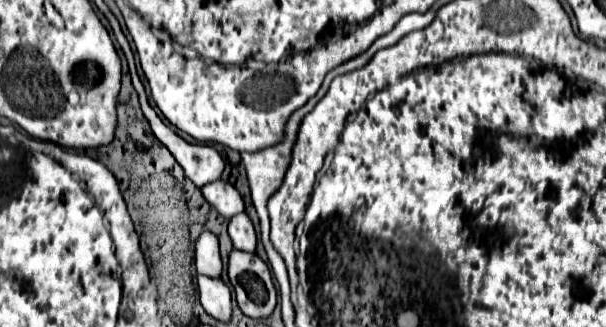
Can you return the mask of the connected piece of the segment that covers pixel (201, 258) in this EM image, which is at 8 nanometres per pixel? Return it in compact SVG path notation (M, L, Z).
M203 232L195 246L195 264L197 272L209 278L219 278L223 270L221 254L219 254L219 242L217 236L211 232Z

